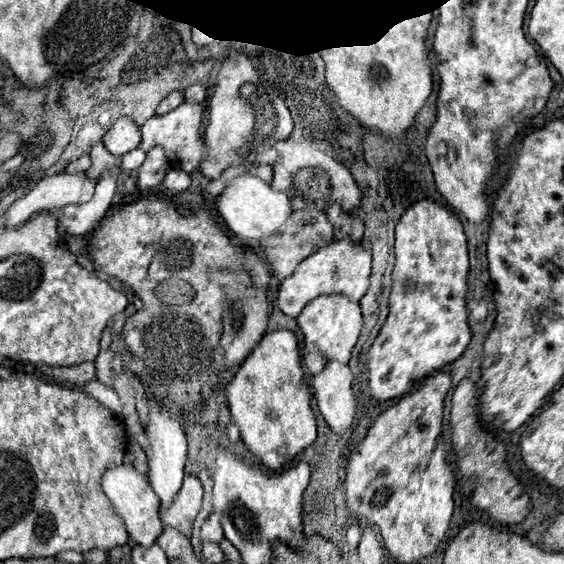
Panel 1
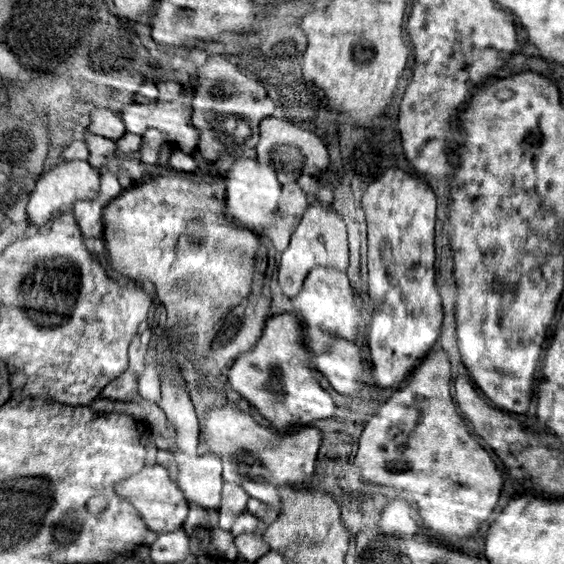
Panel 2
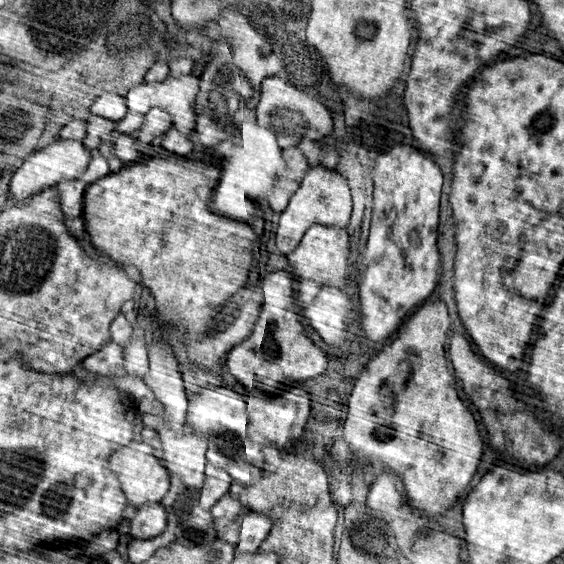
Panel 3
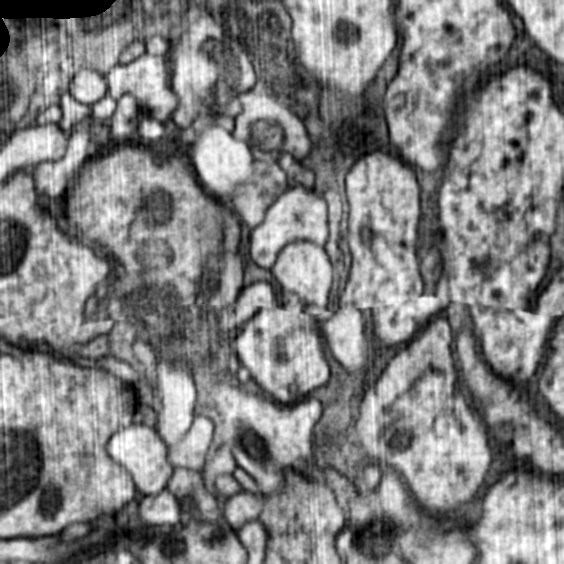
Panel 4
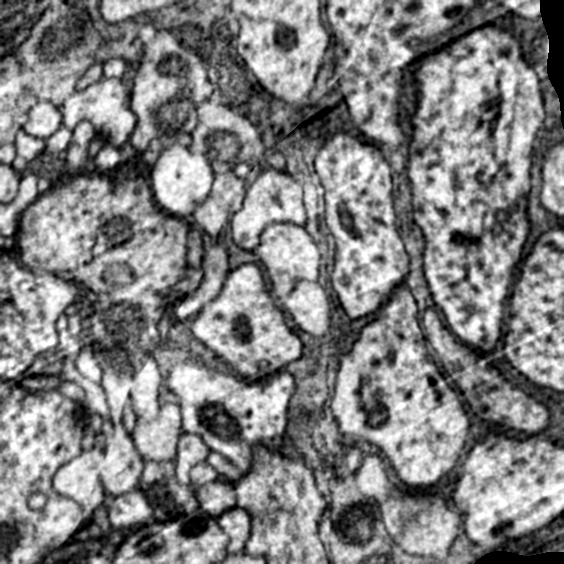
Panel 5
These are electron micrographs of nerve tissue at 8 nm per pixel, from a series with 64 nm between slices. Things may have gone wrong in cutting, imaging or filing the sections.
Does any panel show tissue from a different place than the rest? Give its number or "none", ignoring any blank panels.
none

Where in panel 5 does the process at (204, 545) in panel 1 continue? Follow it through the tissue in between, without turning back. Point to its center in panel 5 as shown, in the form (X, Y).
(202, 474)

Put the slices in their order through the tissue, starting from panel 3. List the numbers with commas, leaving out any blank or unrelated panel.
3, 2, 5, 4, 1

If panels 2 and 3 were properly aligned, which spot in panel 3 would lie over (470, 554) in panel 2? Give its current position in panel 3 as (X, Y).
(448, 523)

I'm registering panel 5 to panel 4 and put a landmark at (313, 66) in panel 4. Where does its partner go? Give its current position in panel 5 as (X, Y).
(261, 71)

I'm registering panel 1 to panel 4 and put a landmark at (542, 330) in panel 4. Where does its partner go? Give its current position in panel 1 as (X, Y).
(549, 382)

